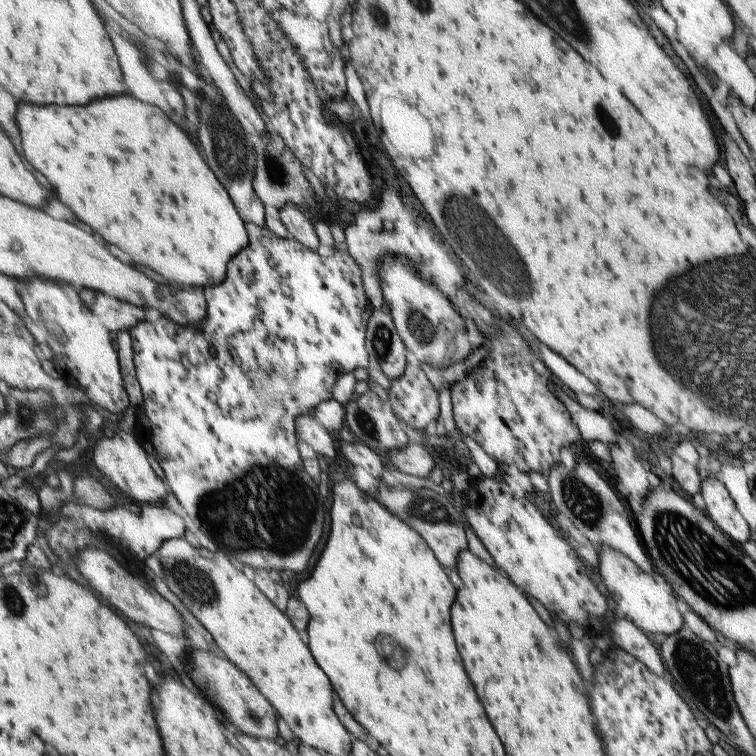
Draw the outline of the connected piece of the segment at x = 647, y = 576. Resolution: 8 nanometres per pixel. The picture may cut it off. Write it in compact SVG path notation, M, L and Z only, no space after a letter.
M602 545L599 552L599 570L608 592L612 593L618 604L619 615L632 621L646 634L666 634L678 632L685 626L683 614L678 610L678 600L672 592L672 586L656 572L642 570L630 557L611 546Z

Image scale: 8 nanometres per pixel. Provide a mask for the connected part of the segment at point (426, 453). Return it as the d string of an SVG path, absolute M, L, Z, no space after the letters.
M408 443L403 449L388 454L390 462L400 472L416 478L430 478L430 473L435 468L430 451L420 443Z

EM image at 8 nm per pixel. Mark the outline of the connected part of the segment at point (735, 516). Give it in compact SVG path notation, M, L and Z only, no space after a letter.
M714 474L701 482L701 494L706 502L706 512L736 540L736 544L744 544L754 538L749 524L740 514L728 489L717 479Z

